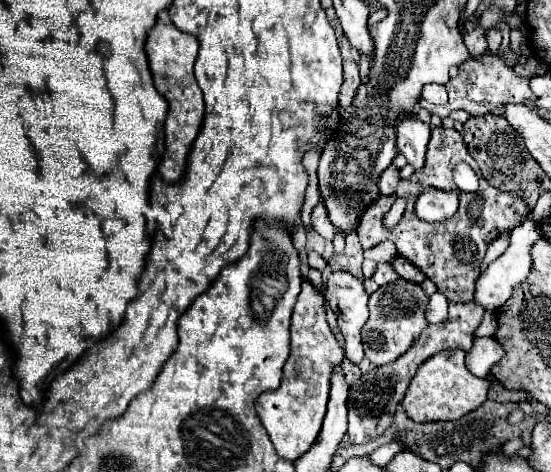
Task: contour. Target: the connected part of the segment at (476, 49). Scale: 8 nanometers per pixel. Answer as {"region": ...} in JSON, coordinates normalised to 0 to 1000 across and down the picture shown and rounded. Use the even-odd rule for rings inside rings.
{"region":[[[862,57],[855,70],[840,74],[840,91],[851,104],[851,112],[858,112],[858,121],[873,121],[877,108],[884,104],[884,87],[880,87],[880,61],[877,57]]]}

